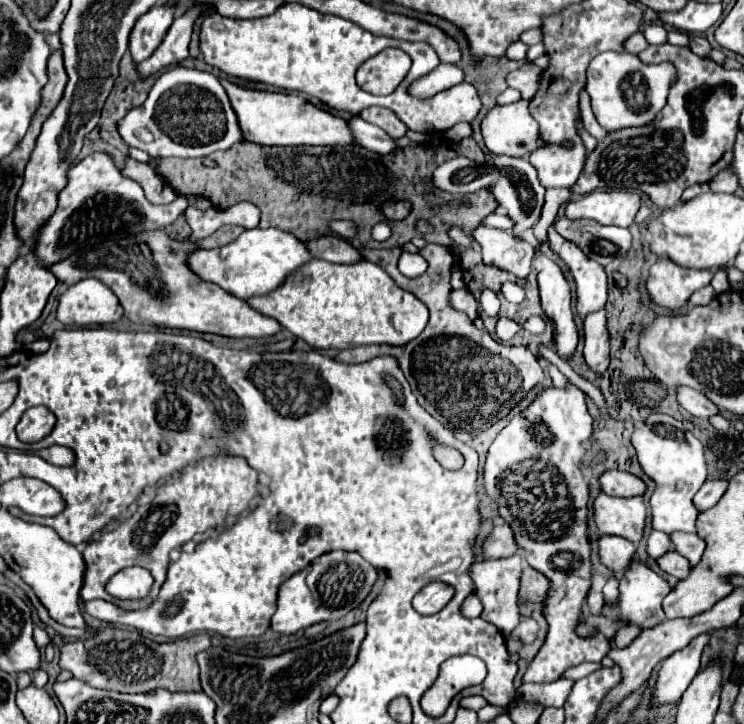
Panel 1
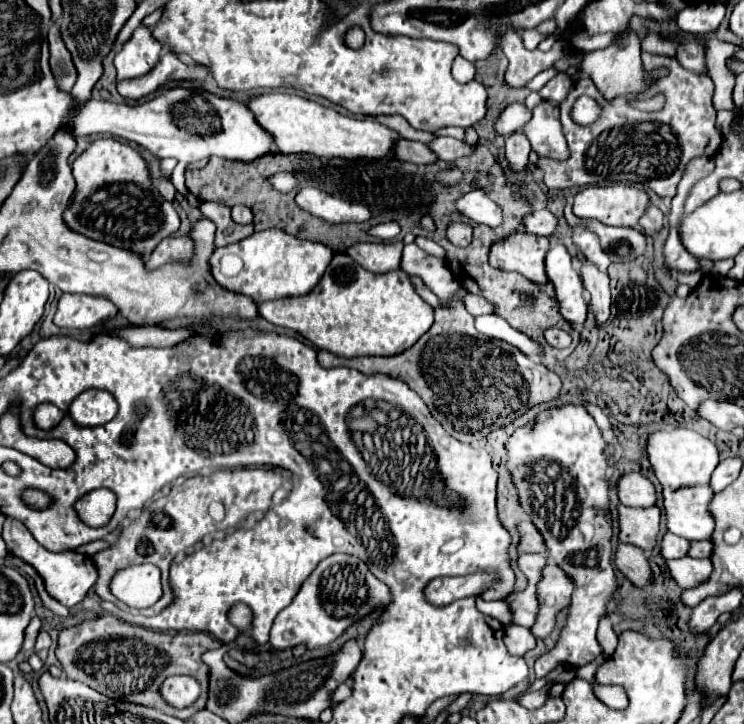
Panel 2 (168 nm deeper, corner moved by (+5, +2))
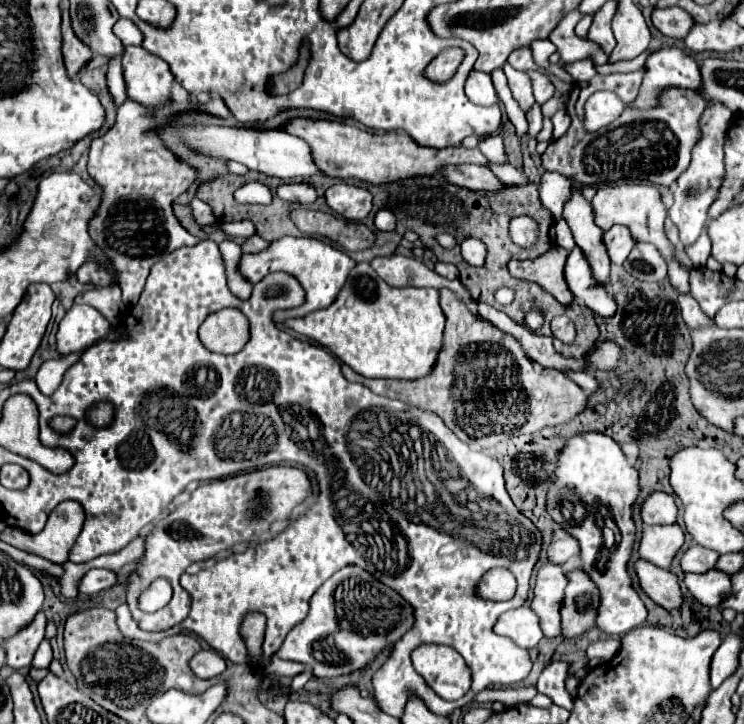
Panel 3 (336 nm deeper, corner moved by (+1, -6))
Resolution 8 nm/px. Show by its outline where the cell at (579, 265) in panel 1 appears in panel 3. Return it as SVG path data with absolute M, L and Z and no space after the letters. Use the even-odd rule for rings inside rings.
M615 224L611 230L605 232L605 246L613 264L623 264L635 246L635 238L631 236L629 228L623 224Z

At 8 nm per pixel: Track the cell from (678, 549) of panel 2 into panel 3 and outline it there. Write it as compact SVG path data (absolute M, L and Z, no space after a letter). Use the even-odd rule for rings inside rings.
M691 546L681 558L681 568L685 572L699 572L701 574L701 572L713 570L717 564L717 558L719 558L719 554L715 550L709 550L703 546Z

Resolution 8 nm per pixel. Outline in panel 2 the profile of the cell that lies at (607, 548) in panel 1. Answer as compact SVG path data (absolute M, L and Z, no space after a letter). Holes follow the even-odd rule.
M617 544L615 550L615 566L629 578L635 586L645 586L651 580L651 568L645 558L645 552L641 548L635 548L633 544Z

